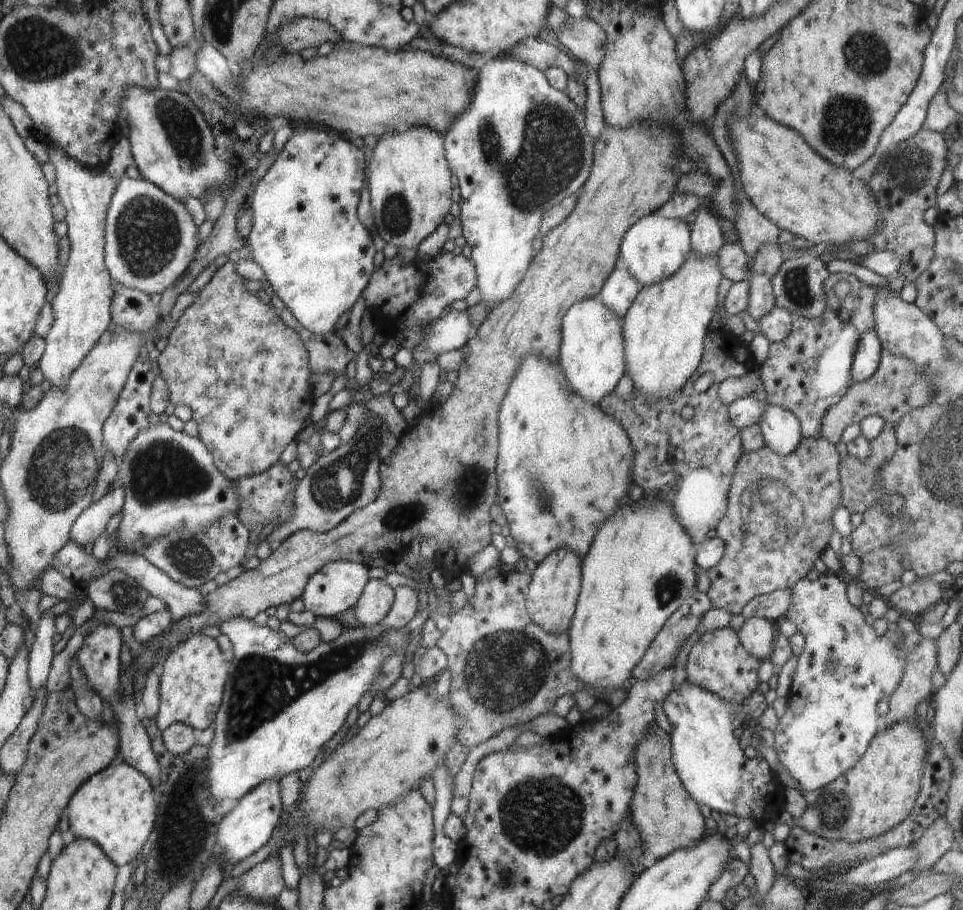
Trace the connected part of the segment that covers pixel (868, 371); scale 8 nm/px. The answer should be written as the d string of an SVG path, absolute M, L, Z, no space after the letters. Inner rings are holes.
M874 329L867 330L860 335L851 366L852 382L862 382L876 372L882 349L883 346Z

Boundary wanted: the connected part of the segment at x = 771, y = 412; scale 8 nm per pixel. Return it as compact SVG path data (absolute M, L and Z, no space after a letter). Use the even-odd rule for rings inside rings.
M767 403L757 425L765 444L782 456L790 454L804 437L801 424L793 412L778 405Z

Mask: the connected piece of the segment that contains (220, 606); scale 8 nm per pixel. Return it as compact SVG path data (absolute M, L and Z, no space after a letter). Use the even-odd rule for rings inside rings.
M640 119L640 122L634 122L628 128L605 125L594 146L592 174L586 180L582 194L578 196L574 212L542 237L542 247L533 256L518 286L491 308L482 324L469 337L463 346L463 366L457 372L457 380L447 400L437 404L433 414L419 418L417 424L408 426L404 436L396 441L393 453L389 458L380 461L378 472L381 485L376 500L354 511L345 521L329 531L319 533L302 529L291 534L261 560L258 567L246 569L240 576L206 594L205 610L198 615L183 618L178 624L172 624L171 631L159 641L159 645L150 651L147 651L148 643L135 645L131 668L125 678L126 694L133 694L133 678L137 670L140 669L147 676L154 667L151 662L159 649L172 649L182 639L199 632L202 626L219 626L224 619L230 617L253 619L258 612L265 611L270 606L290 605L297 598L301 598L310 578L327 562L352 561L369 567L372 560L380 558L386 558L388 562L400 561L401 556L408 552L414 535L421 534L421 540L436 537L438 565L446 582L469 574L469 558L492 543L490 507L497 502L498 490L495 471L499 443L497 418L500 403L510 381L522 357L528 353L536 353L549 361L558 361L561 324L566 311L579 300L594 297L600 292L620 257L621 242L628 229L638 219L652 214L670 200L677 187L677 180L682 176L672 168L680 157L684 157L680 150L681 142L672 128L658 128L654 124L648 124L646 119Z

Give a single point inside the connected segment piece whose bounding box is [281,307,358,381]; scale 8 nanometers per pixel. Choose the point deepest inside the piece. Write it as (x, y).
(329, 354)

